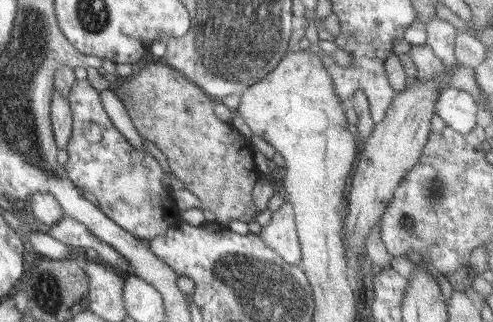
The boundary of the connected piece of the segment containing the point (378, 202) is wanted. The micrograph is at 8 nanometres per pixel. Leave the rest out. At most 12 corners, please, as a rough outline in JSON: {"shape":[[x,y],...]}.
{"shape":[[446,66],[397,92],[358,155],[343,244],[368,234],[431,136]]}

